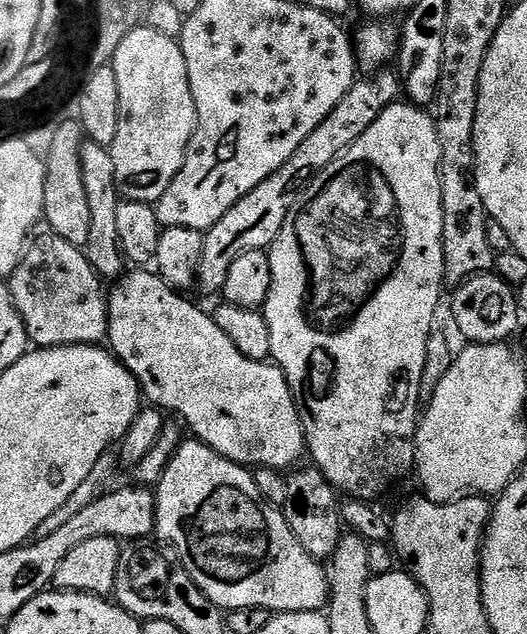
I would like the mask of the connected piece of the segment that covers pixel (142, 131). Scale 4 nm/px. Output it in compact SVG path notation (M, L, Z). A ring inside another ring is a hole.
M139 26L133 28L133 30L127 34L124 38L124 42L120 42L120 46L116 50L112 61L112 67L116 74L116 82L120 85L120 127L116 129L116 142L112 142L112 146L109 148L112 154L112 166L116 166L116 186L118 187L118 195L122 200L157 205L158 200L164 198L164 190L168 190L168 186L172 186L172 178L176 178L176 174L180 174L180 166L184 166L184 162L186 161L186 151L190 145L194 127L198 124L196 106L194 105L192 90L188 82L188 66L184 62L182 46L175 37L173 40L172 37L165 36L158 28Z

